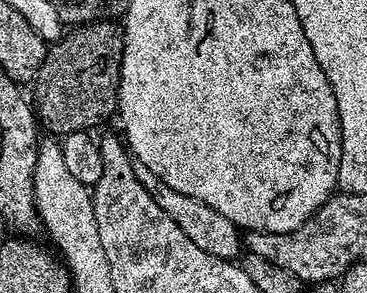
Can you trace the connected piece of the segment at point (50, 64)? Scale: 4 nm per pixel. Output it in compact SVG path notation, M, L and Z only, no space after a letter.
M106 19L70 28L60 41L46 48L43 67L39 67L36 79L31 82L31 104L46 134L60 139L72 133L93 131L104 117L112 118L116 114L124 38L122 26Z

